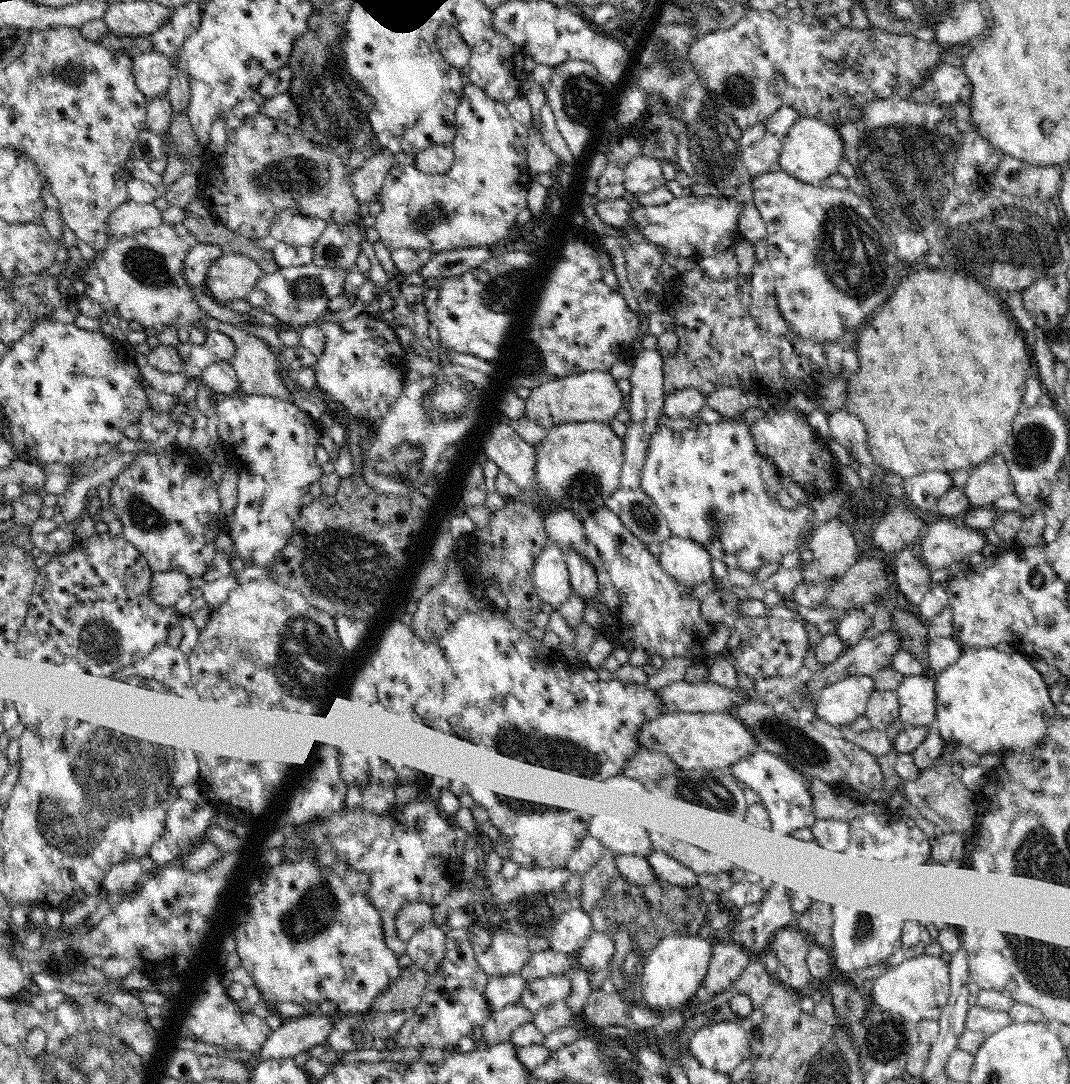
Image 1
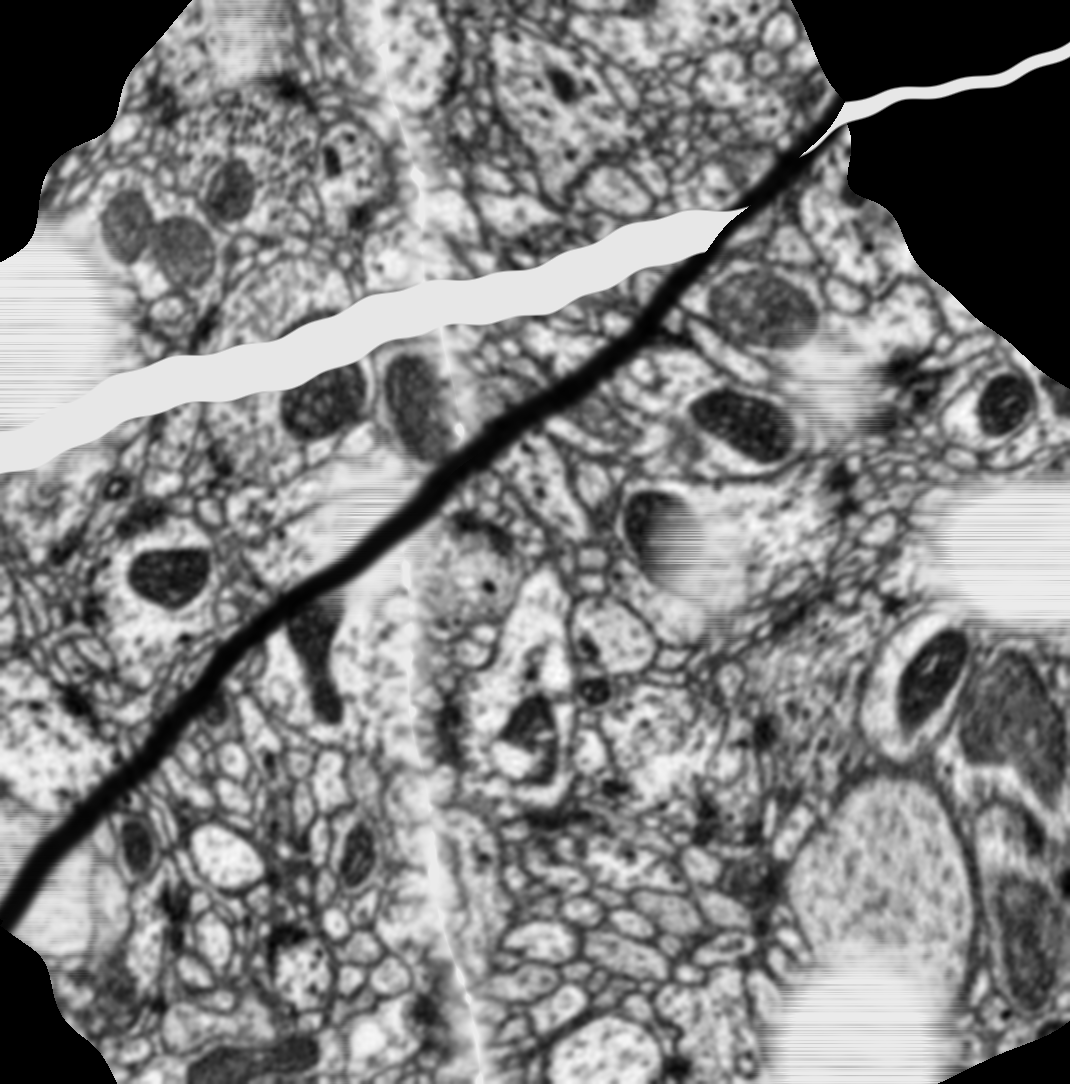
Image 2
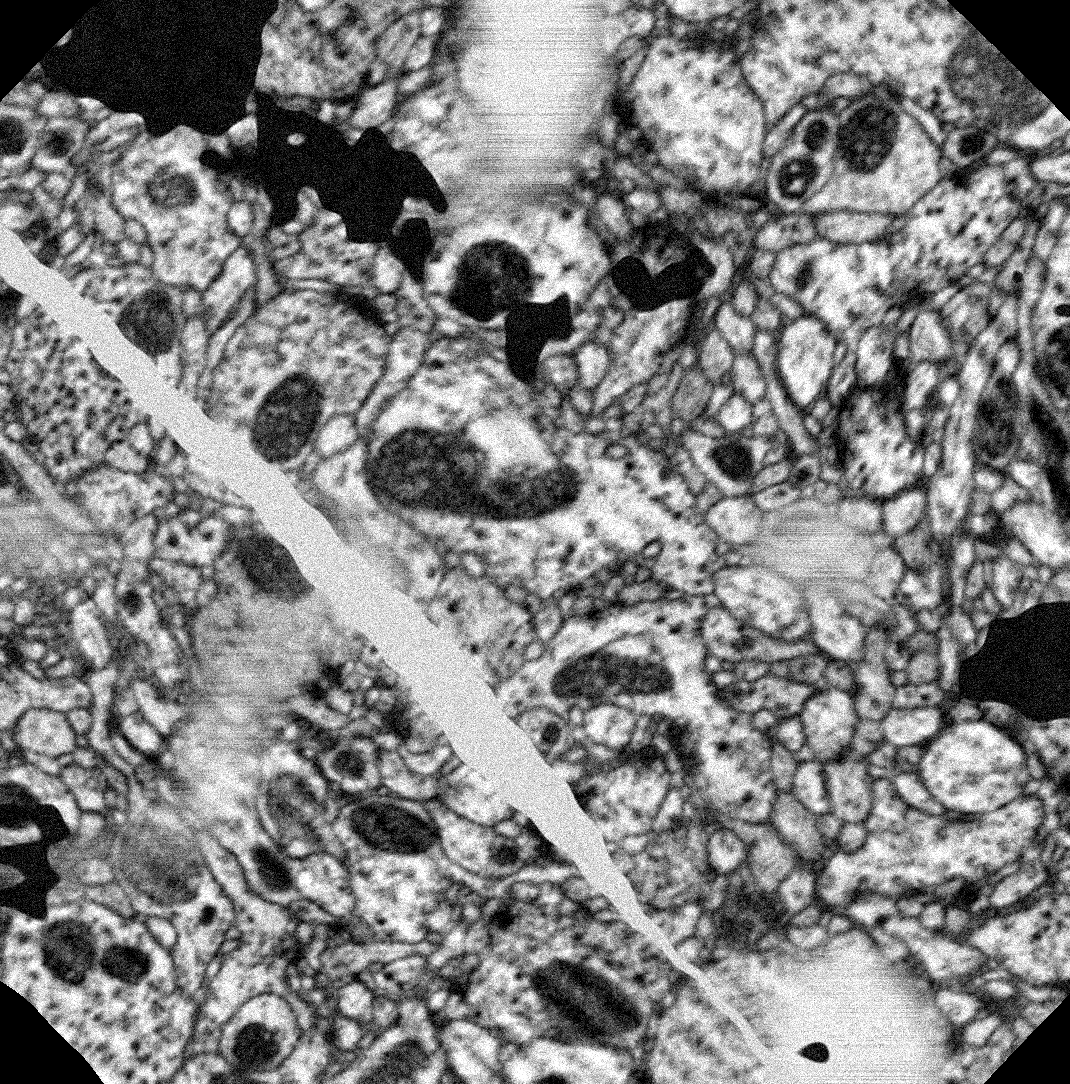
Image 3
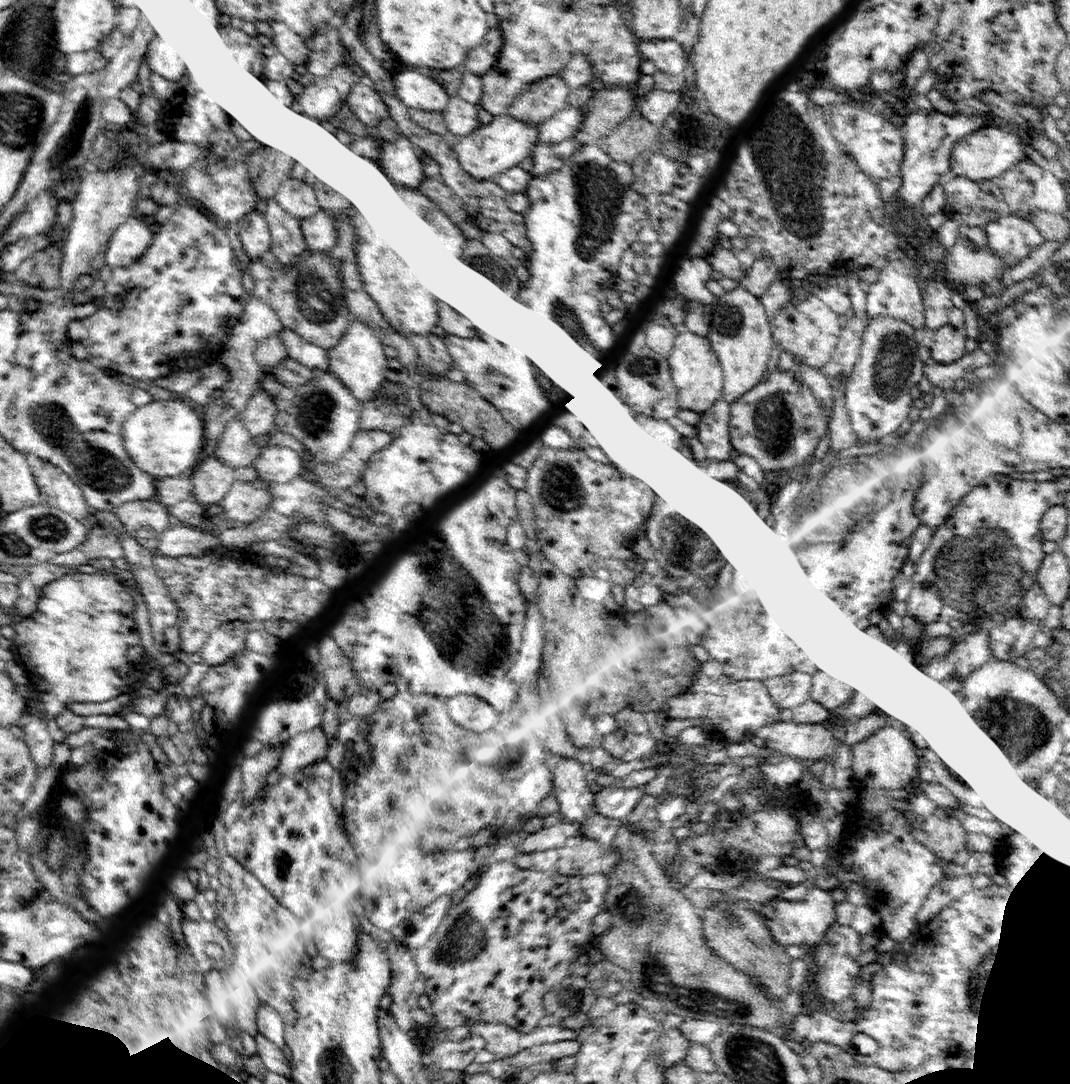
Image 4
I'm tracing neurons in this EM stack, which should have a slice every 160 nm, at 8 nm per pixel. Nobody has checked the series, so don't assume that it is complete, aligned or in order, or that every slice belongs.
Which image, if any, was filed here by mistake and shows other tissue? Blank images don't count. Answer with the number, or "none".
none

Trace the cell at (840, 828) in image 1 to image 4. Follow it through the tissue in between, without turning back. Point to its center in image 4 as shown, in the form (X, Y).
(298, 199)

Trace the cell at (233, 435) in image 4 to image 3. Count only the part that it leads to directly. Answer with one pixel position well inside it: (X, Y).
(746, 375)

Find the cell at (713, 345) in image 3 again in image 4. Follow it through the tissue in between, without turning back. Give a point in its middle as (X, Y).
(247, 500)

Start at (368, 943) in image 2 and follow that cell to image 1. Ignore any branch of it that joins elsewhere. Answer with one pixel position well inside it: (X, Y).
(754, 934)

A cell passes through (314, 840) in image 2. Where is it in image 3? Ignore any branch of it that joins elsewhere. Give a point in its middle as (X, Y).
(776, 497)

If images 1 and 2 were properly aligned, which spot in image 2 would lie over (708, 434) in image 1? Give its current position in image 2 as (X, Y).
(699, 715)

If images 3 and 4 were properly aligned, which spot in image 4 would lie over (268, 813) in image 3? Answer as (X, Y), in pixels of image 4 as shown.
(851, 522)

